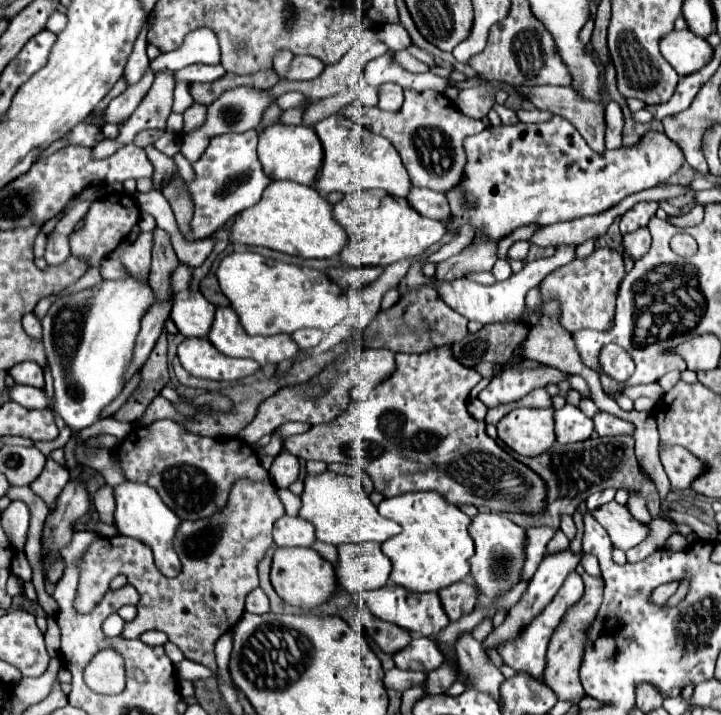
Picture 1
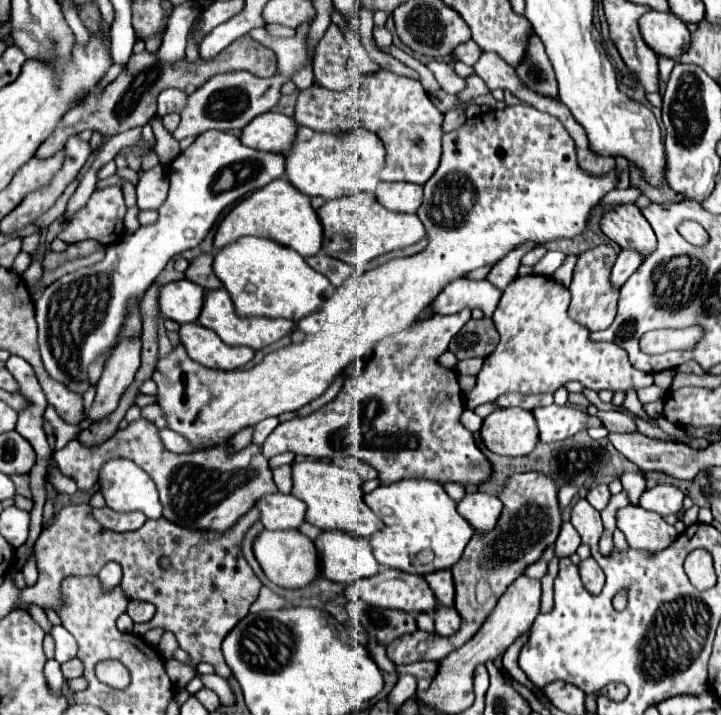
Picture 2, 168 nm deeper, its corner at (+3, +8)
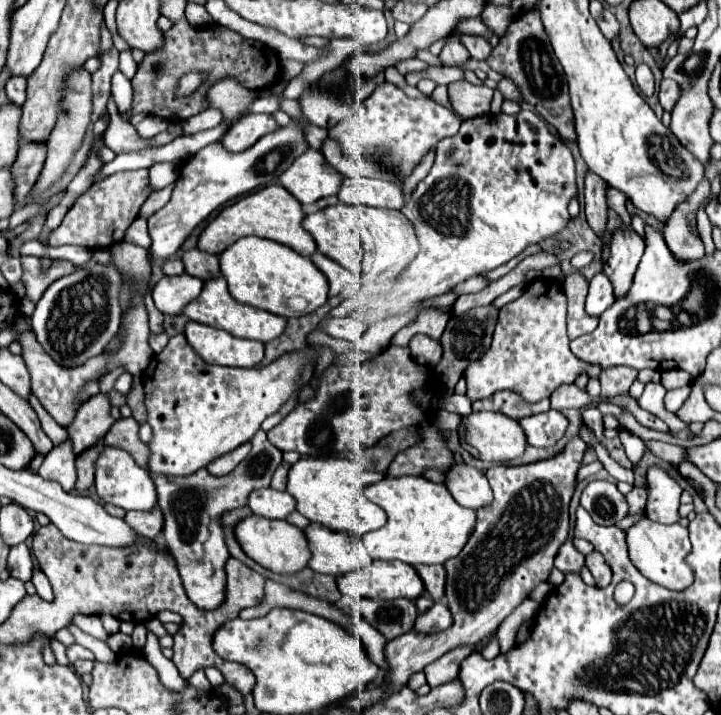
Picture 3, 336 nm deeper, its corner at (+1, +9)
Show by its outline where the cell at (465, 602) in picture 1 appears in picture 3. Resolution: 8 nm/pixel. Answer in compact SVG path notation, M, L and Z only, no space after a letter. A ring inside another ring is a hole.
M417 565L415 567L419 577L423 579L425 583L425 591L431 595L431 599L437 603L437 601L443 601L445 597L445 567L443 565Z

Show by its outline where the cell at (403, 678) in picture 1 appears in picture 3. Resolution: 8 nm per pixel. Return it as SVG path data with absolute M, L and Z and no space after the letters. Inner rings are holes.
M465 645L465 647L459 647L459 649L453 649L451 653L445 653L441 659L433 661L431 665L427 665L423 669L423 673L427 675L427 683L431 687L437 687L437 685L443 685L443 683L449 683L453 681L457 675L459 675L459 665L461 661L473 653L473 647L471 645Z

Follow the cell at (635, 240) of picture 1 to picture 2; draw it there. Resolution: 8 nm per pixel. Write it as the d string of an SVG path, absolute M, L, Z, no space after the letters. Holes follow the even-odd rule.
M621 250L615 260L615 266L611 270L611 276L609 276L613 286L621 288L627 282L627 278L639 268L641 262L643 262L641 254L637 254L635 250Z

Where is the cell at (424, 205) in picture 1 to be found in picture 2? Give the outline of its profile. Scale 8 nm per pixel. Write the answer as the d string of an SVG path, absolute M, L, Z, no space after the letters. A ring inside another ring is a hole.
M379 182L373 196L381 206L393 212L417 212L421 206L423 186L413 186L409 182Z

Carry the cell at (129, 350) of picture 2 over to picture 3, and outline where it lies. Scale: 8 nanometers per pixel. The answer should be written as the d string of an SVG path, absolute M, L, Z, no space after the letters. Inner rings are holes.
M97 393L79 407L75 421L67 427L75 455L79 455L81 449L95 445L95 441L99 441L101 437L105 437L109 427L116 421L111 417L111 407L113 405L107 393Z

